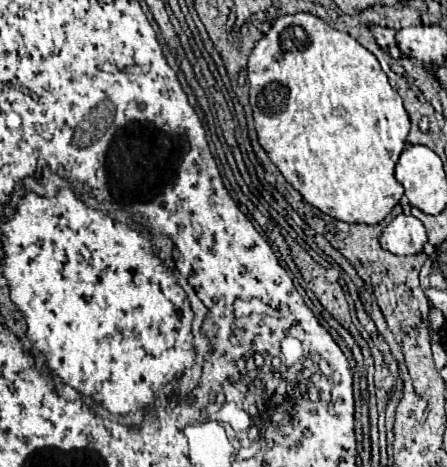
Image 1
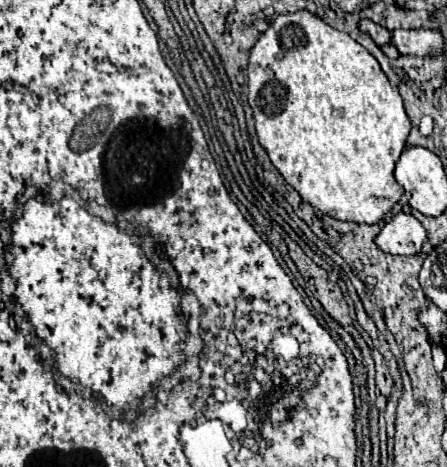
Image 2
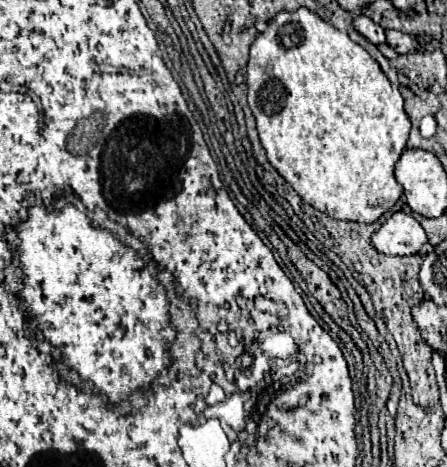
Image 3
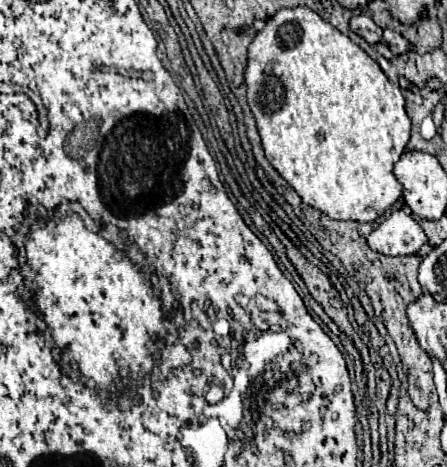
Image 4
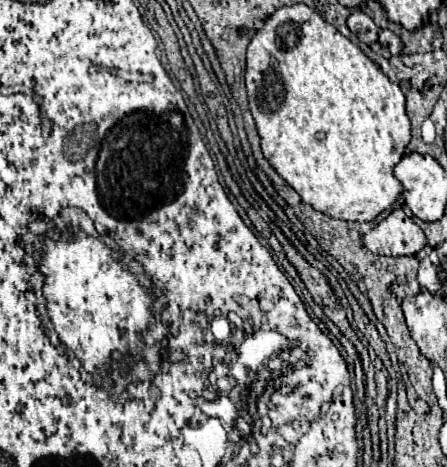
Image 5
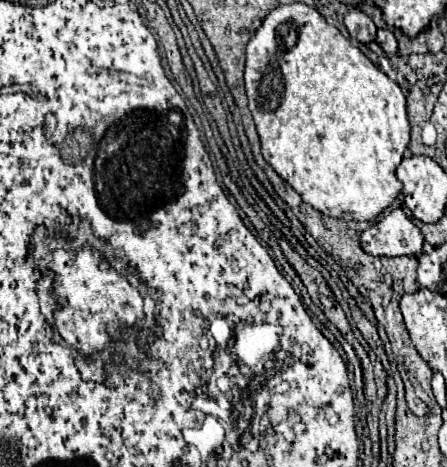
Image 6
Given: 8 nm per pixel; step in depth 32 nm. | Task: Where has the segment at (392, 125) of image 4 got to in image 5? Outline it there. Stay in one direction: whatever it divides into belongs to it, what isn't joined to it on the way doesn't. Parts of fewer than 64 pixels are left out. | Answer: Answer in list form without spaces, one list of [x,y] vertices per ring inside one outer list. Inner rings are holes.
[[[292,4],[292,6],[282,6],[274,14],[270,14],[264,22],[264,28],[258,30],[248,44],[244,80],[246,80],[246,90],[248,90],[250,112],[256,120],[256,128],[262,140],[264,158],[300,194],[302,202],[310,204],[314,210],[326,216],[340,218],[340,220],[356,220],[356,222],[370,222],[380,212],[384,212],[386,208],[394,204],[394,200],[402,192],[402,184],[394,176],[394,166],[400,162],[400,158],[404,156],[406,144],[410,142],[410,120],[406,116],[406,98],[396,82],[390,82],[388,76],[382,74],[382,70],[358,46],[354,46],[332,24],[328,24],[316,10],[308,8],[306,4]]]

